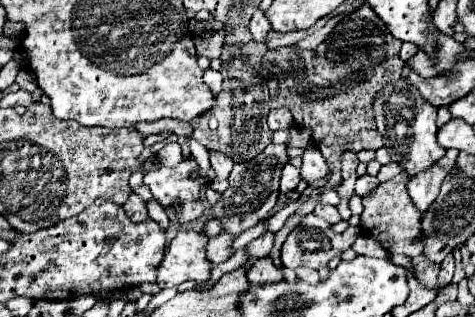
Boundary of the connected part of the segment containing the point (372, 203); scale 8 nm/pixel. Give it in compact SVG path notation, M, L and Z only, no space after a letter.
M399 172L395 178L379 184L373 192L363 196L363 214L361 214L361 230L373 236L389 254L407 254L413 258L413 272L415 278L421 280L425 286L433 286L439 274L439 266L425 264L421 256L421 246L417 246L419 232L421 232L421 212L415 208L413 200L409 198L407 190L407 174Z

